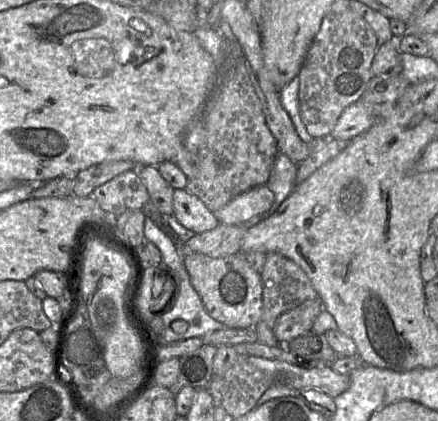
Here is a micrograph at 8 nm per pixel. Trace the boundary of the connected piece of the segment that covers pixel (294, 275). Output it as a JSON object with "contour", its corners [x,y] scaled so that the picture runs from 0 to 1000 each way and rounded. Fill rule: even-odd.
{"contour":[[[616,599],[596,646],[598,663],[598,734],[596,751],[582,774],[587,810],[616,824],[635,824],[637,812],[623,791],[623,774],[632,755],[699,713],[728,710],[699,648],[667,618],[642,603]]]}

